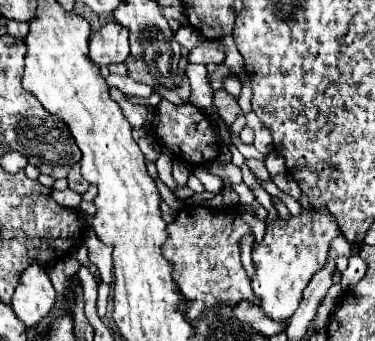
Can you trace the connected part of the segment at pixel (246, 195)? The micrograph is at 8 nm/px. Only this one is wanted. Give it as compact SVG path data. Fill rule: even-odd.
M233 184L231 188L233 188L233 190L239 194L239 202L241 202L241 204L247 204L247 206L251 206L251 204L255 202L255 196L253 196L253 192L251 192L251 190L249 190L245 184Z

